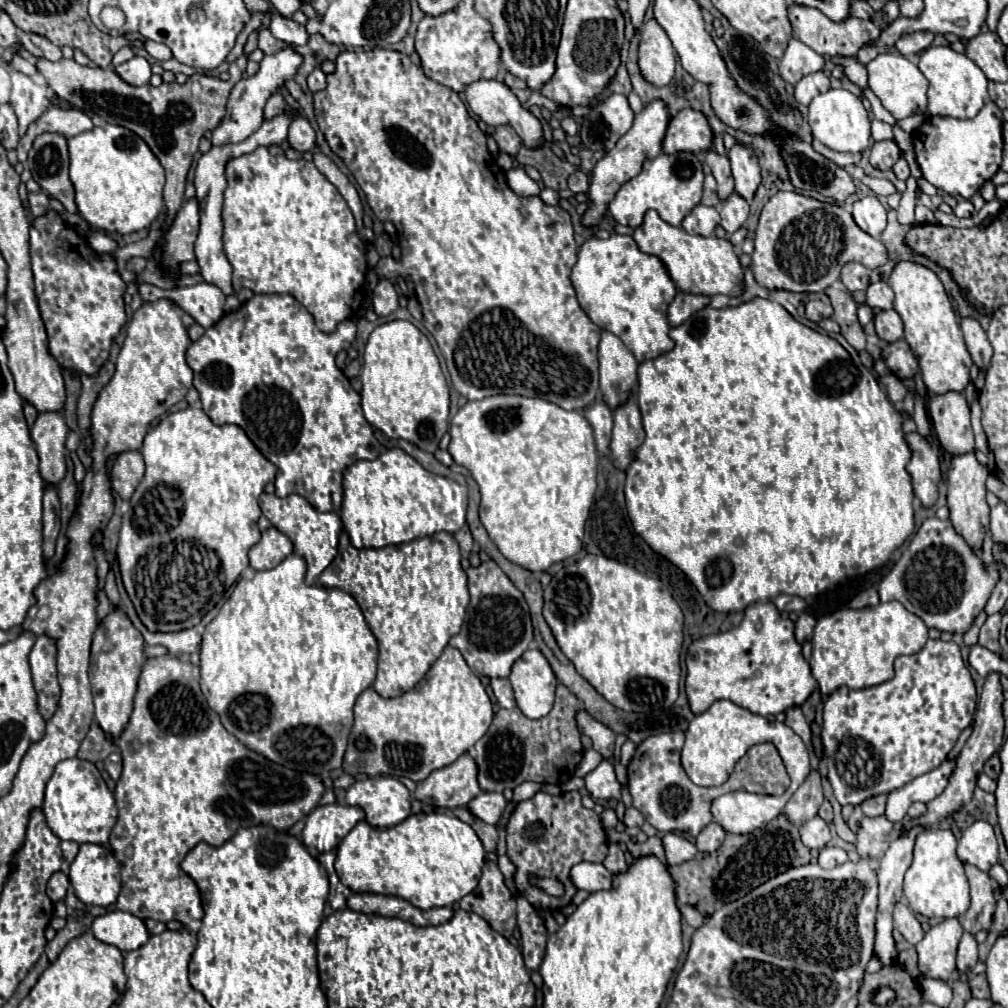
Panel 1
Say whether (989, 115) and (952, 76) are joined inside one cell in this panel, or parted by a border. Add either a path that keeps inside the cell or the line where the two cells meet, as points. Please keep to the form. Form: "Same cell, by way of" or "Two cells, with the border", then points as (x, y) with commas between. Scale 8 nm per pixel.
Two cells, with the border (927, 117), (974, 118), (984, 107), (984, 104), (990, 100)

